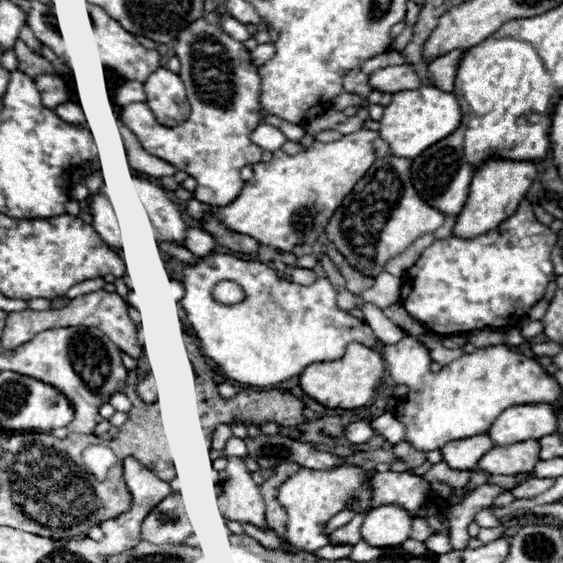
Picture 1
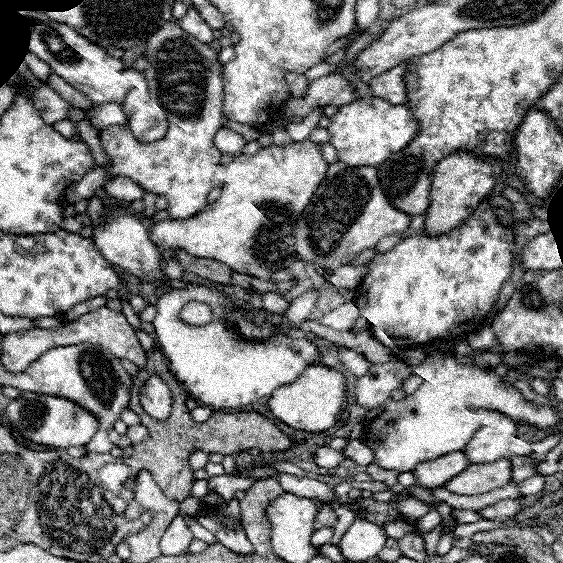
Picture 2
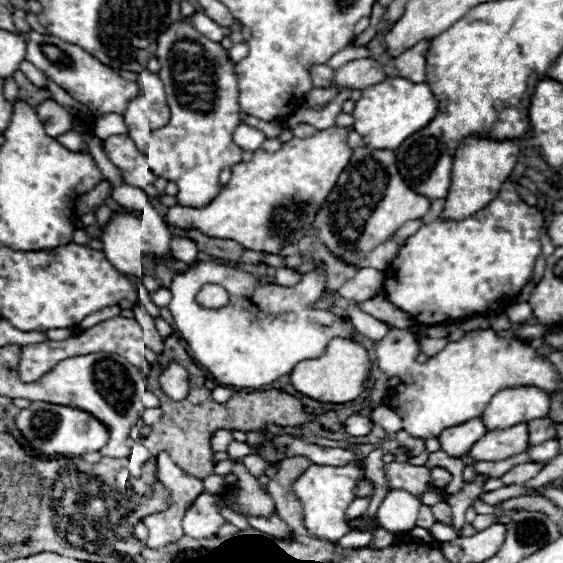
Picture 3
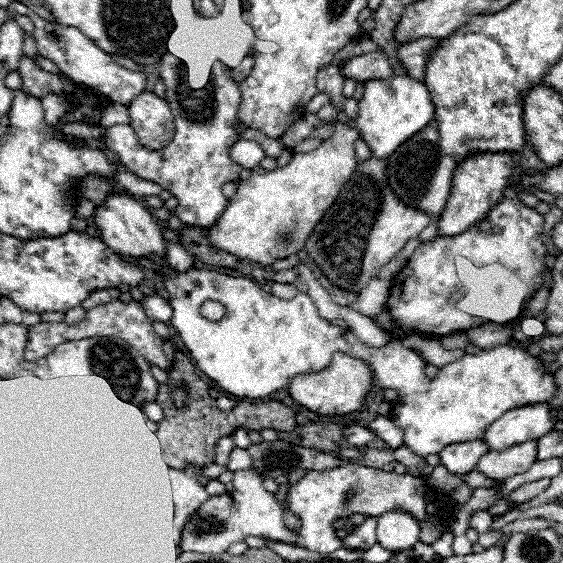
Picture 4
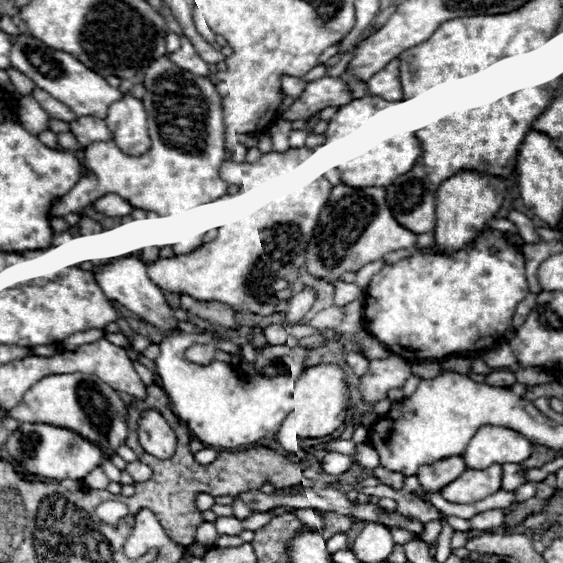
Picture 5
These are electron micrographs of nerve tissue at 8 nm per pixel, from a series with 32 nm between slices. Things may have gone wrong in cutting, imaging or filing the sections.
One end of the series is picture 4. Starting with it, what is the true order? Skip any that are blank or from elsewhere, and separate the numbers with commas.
4, 1, 3, 2, 5

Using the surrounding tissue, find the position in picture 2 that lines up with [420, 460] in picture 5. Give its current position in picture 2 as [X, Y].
[419, 456]

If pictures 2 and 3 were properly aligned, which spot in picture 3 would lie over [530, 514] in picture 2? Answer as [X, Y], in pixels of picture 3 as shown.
[545, 479]

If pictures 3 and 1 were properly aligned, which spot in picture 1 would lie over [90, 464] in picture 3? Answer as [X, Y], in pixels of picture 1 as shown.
[55, 439]

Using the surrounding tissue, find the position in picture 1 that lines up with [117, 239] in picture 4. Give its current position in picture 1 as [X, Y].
[107, 226]

